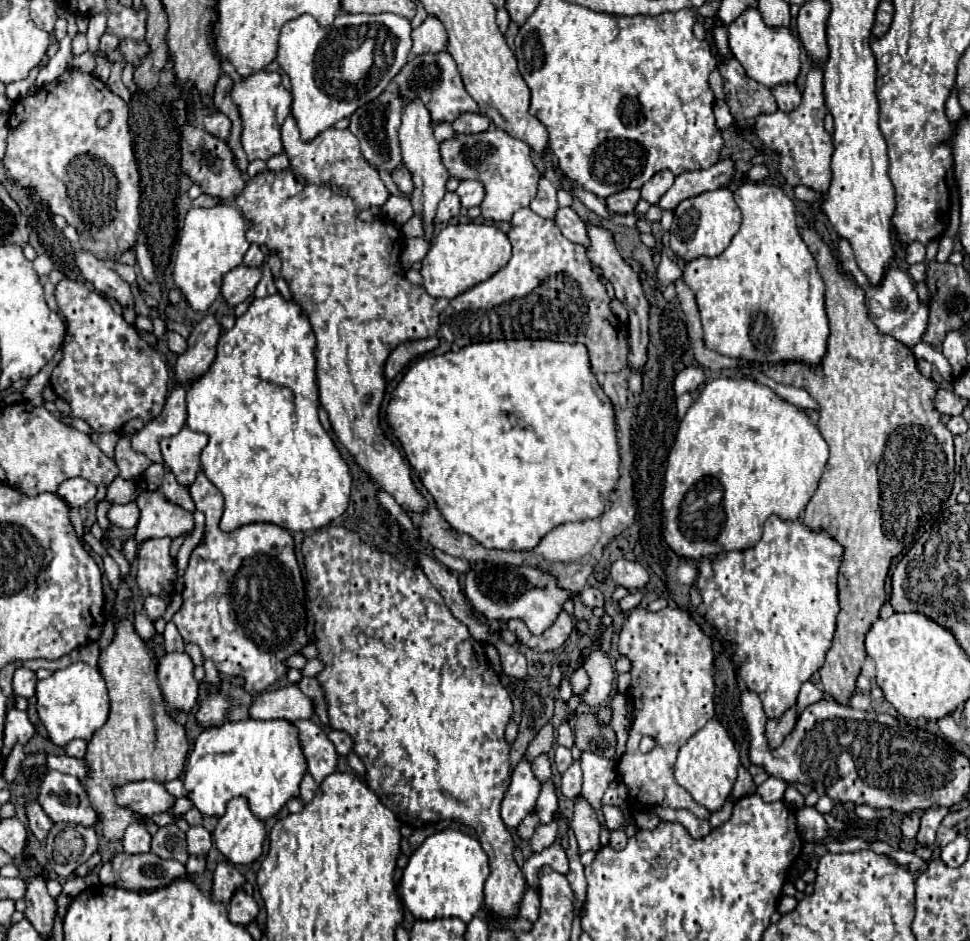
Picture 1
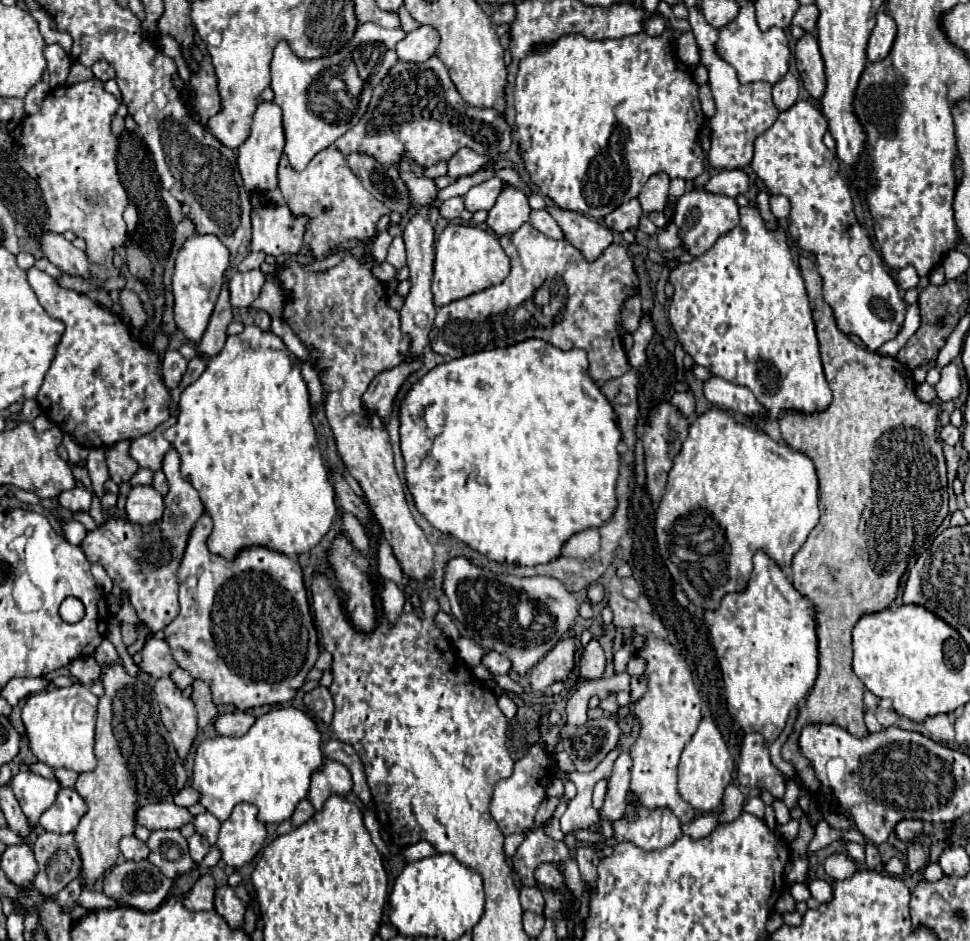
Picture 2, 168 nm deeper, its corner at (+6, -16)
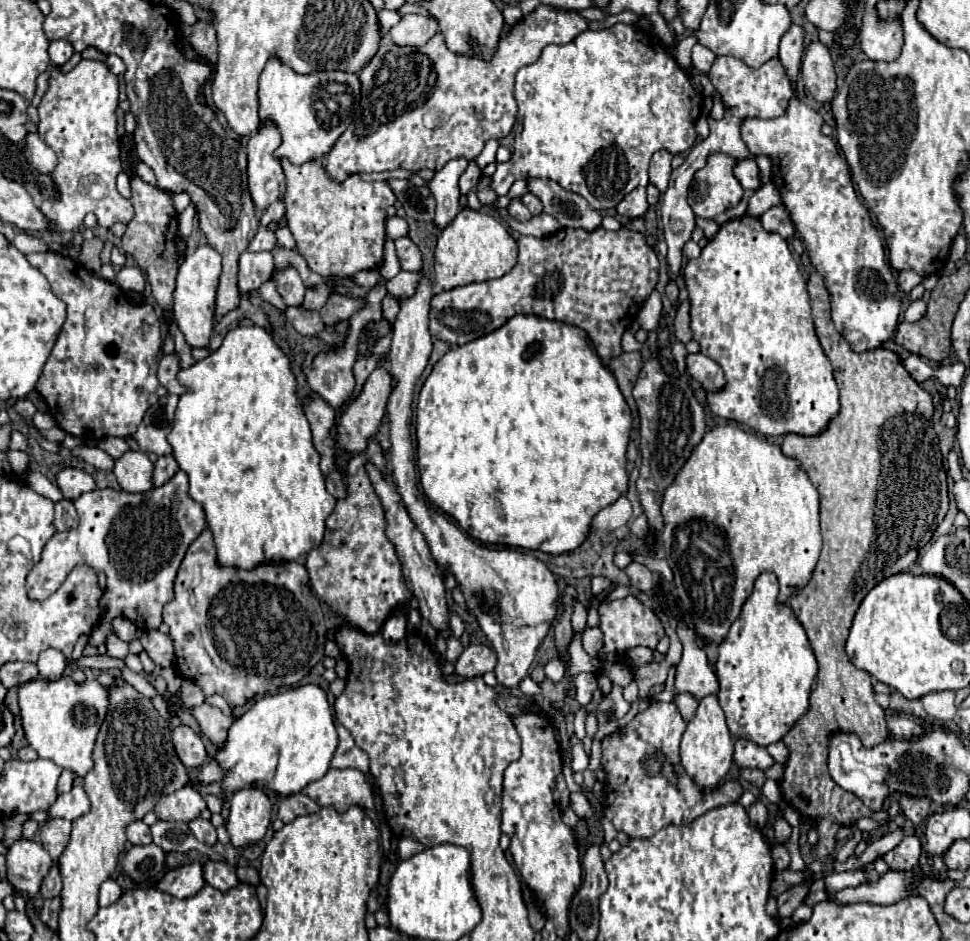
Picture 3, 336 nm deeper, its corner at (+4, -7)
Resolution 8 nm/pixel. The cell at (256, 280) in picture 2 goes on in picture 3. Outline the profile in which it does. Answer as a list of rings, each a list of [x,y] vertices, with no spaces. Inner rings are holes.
[[[248,253],[240,255],[240,271],[238,271],[238,287],[242,293],[250,293],[258,289],[272,277],[274,259],[272,253]]]

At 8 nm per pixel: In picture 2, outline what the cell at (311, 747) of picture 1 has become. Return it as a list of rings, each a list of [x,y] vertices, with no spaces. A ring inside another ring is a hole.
[[[324,760],[324,768],[312,776],[308,800],[316,810],[320,810],[328,796],[346,796],[352,792],[352,776],[346,766],[334,760]]]

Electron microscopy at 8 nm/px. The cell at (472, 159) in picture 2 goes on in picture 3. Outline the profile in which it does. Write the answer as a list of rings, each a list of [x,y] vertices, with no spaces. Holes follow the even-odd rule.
[[[456,157],[448,161],[440,171],[436,171],[436,177],[430,181],[430,191],[436,199],[436,217],[434,223],[444,229],[456,215],[458,215],[458,177],[468,167],[466,157]]]

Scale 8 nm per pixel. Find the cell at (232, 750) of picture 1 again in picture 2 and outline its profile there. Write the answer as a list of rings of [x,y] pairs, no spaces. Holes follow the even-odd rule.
[[[278,708],[270,710],[256,718],[252,728],[244,736],[216,736],[212,740],[204,740],[198,746],[196,764],[194,764],[194,776],[192,786],[200,790],[204,796],[200,804],[206,806],[208,812],[212,812],[220,822],[224,822],[232,808],[240,802],[255,804],[258,808],[258,818],[264,824],[280,824],[288,820],[300,800],[308,796],[310,778],[314,772],[318,772],[324,766],[324,754],[322,754],[322,734],[318,730],[316,720],[298,708]]]

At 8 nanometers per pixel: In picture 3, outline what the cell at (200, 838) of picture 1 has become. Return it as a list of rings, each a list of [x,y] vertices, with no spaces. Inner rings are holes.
[[[194,819],[188,823],[192,833],[196,835],[198,841],[206,843],[206,845],[214,845],[216,843],[216,829],[210,821],[204,821],[204,819]]]

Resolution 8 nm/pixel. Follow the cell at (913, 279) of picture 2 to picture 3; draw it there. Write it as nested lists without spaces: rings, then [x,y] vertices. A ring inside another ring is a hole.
[[[912,269],[902,271],[902,273],[898,275],[898,285],[900,285],[900,289],[906,291],[906,293],[910,293],[920,281],[922,281],[922,277],[920,277],[916,271],[912,271]]]

